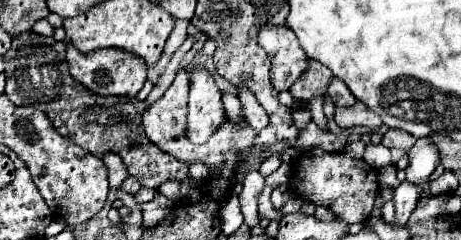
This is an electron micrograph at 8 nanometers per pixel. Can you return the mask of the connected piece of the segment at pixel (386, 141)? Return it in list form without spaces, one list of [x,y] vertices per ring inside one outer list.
[[[390,128],[385,135],[383,135],[383,145],[388,148],[398,148],[405,152],[415,144],[416,138],[411,134],[397,128]]]

